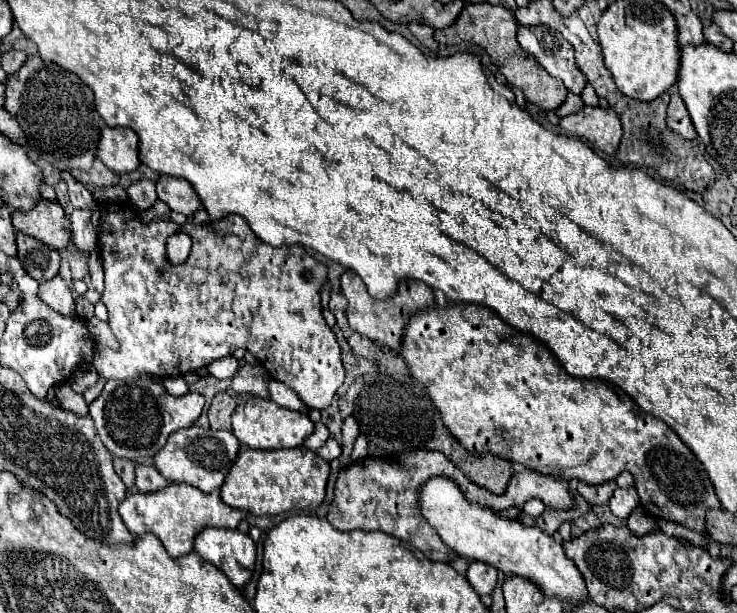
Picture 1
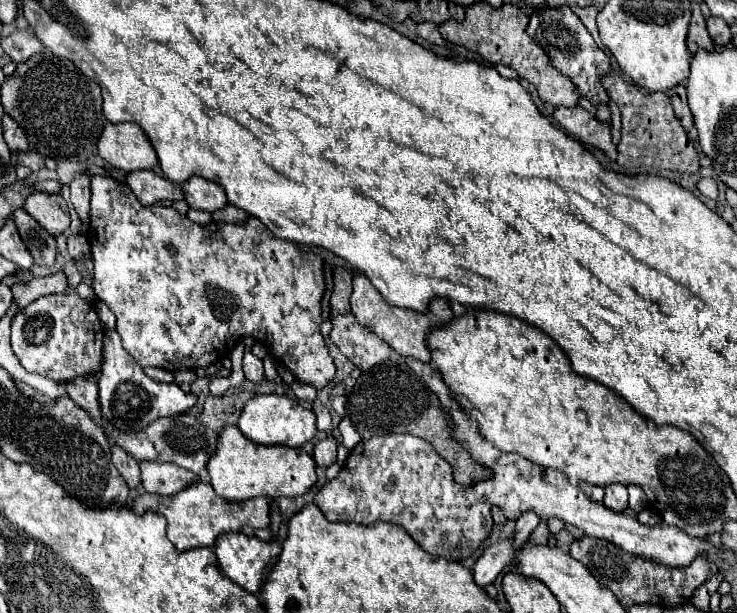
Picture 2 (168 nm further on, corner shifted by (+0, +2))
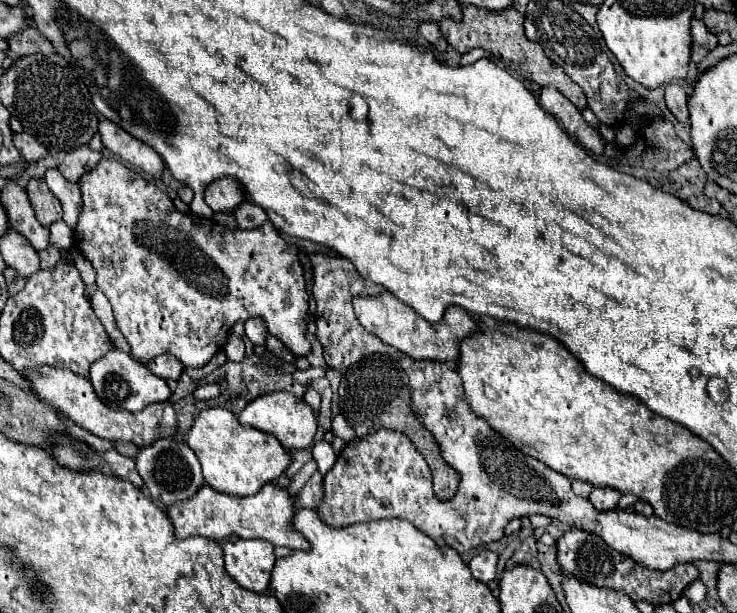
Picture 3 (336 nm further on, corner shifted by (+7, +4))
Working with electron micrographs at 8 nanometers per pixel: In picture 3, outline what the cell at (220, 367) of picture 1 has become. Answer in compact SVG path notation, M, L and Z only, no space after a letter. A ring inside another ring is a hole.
M229 335L227 339L227 345L225 345L225 353L231 361L243 361L245 359L245 345L243 345L243 339L237 337L237 335Z

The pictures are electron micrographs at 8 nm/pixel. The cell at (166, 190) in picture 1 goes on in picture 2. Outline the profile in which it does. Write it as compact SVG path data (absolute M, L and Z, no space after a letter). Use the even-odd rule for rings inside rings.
M194 177L188 183L184 183L182 189L186 195L186 203L192 209L202 209L202 211L214 213L228 205L226 191L222 191L222 187L218 183L210 183L208 179Z

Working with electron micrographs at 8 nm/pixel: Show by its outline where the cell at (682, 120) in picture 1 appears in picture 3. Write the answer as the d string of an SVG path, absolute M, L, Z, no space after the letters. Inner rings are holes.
M679 83L665 85L665 103L667 103L669 111L681 123L685 123L689 119L689 113L687 113L687 93L685 93L685 89Z

